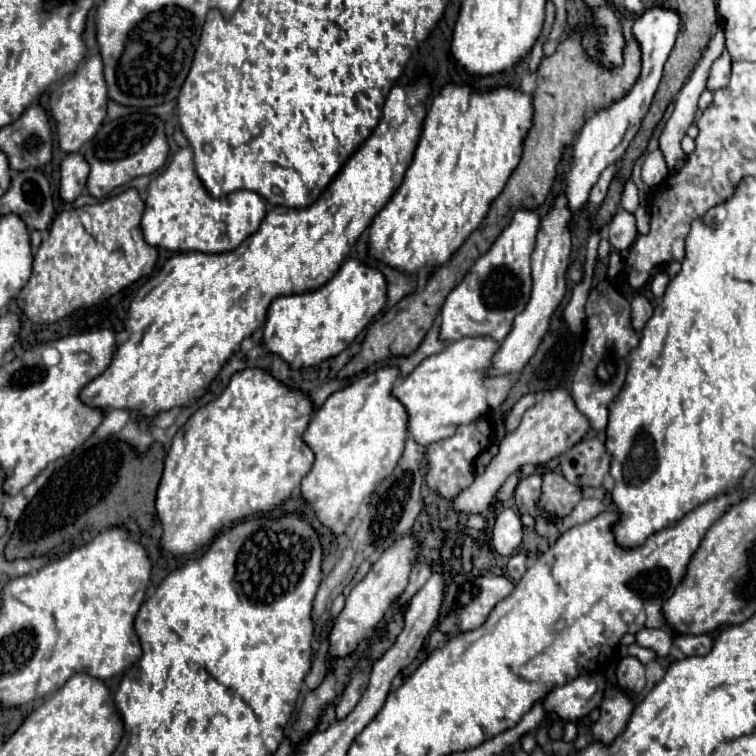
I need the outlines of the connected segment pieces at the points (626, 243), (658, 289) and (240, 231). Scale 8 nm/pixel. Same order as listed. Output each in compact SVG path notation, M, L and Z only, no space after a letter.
M619 210L609 224L609 242L617 250L627 250L637 238L635 216L627 210Z
M659 272L659 274L653 278L653 282L651 282L651 292L653 292L653 296L657 296L657 298L663 296L667 284L669 284L669 276L667 276L667 272Z
M181 148L173 156L171 164L157 178L153 178L147 188L141 230L145 242L155 248L219 254L235 250L247 236L257 232L263 216L265 200L251 190L239 190L223 200L213 200L195 174L191 148Z

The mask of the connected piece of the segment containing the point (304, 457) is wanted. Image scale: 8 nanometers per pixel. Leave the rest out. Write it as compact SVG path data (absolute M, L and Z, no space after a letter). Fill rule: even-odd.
M261 368L233 374L229 386L219 398L197 410L173 438L165 456L165 470L157 490L157 518L163 528L159 548L171 556L193 554L211 544L213 536L225 526L245 520L259 512L281 508L313 466L313 452L301 436L309 424L313 404L301 392L279 384Z

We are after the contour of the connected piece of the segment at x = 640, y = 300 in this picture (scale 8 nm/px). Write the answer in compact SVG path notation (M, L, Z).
M645 296L633 298L633 302L631 302L631 328L635 332L641 332L643 324L651 318L651 314L653 314L653 308Z

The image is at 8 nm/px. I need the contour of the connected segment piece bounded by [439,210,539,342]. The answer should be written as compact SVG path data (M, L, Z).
M531 210L515 212L511 224L501 232L495 244L483 254L463 282L447 296L441 310L439 338L445 342L461 340L465 336L489 336L501 342L511 330L513 318L523 312L527 296L531 294L531 252L539 230L539 216Z

